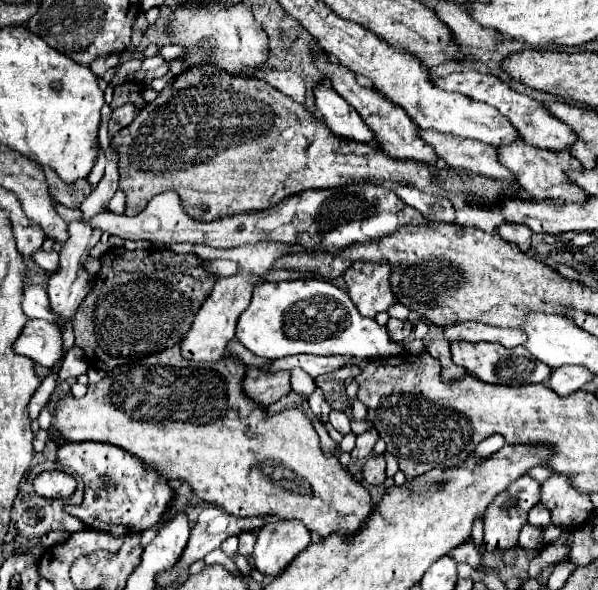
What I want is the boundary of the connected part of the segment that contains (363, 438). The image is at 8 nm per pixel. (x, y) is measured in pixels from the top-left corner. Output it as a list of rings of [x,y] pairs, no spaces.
[[[369,430],[369,432],[365,432],[365,434],[359,434],[359,436],[357,436],[357,444],[355,444],[355,448],[351,450],[351,458],[353,458],[353,460],[367,458],[367,456],[373,452],[373,446],[375,446],[377,440],[379,440],[379,436],[377,436],[375,430]]]

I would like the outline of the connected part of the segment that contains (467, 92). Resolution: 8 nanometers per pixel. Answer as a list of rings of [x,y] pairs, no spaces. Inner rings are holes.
[[[463,70],[463,72],[453,72],[449,76],[433,76],[431,74],[431,82],[447,92],[459,92],[463,96],[469,96],[473,100],[479,102],[487,102],[491,106],[495,106],[511,124],[513,128],[519,132],[519,136],[525,142],[531,142],[531,146],[547,146],[547,150],[569,150],[571,142],[575,140],[575,134],[569,126],[563,126],[563,122],[559,122],[555,116],[551,116],[541,102],[523,96],[515,90],[511,90],[507,84],[503,84],[499,78],[489,76],[489,74],[481,74],[477,70]]]

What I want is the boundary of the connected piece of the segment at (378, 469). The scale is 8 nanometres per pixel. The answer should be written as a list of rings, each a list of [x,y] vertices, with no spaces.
[[[369,456],[363,464],[363,480],[371,486],[379,486],[385,482],[385,458],[383,456]]]

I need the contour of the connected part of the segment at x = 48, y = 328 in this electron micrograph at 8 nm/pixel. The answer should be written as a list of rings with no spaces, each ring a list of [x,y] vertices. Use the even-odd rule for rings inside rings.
[[[27,320],[23,332],[13,344],[13,352],[29,356],[45,368],[53,368],[59,360],[63,360],[61,328],[47,320]]]

